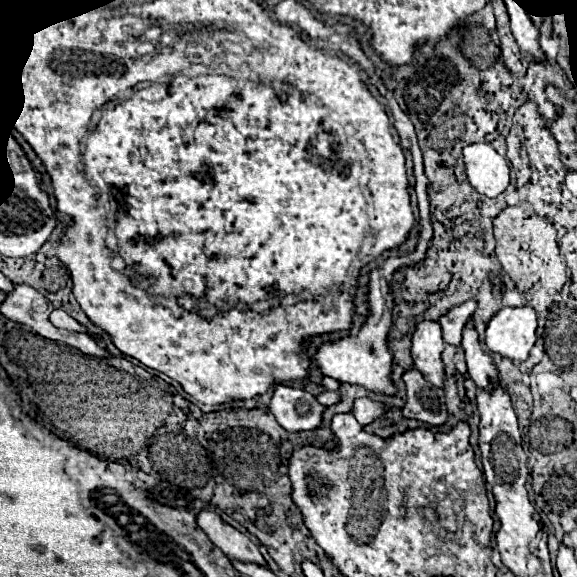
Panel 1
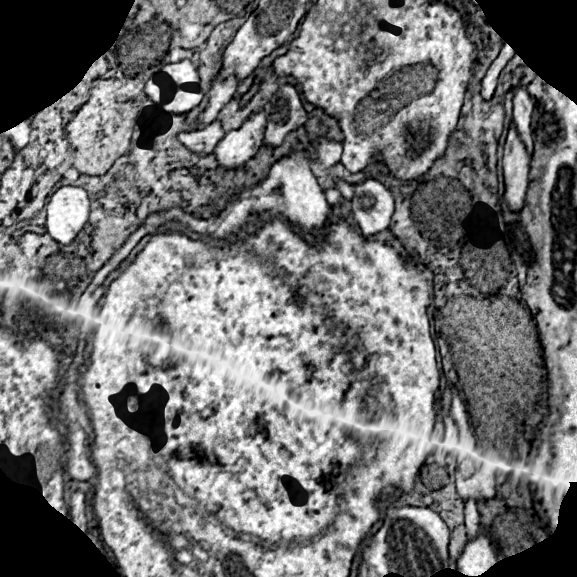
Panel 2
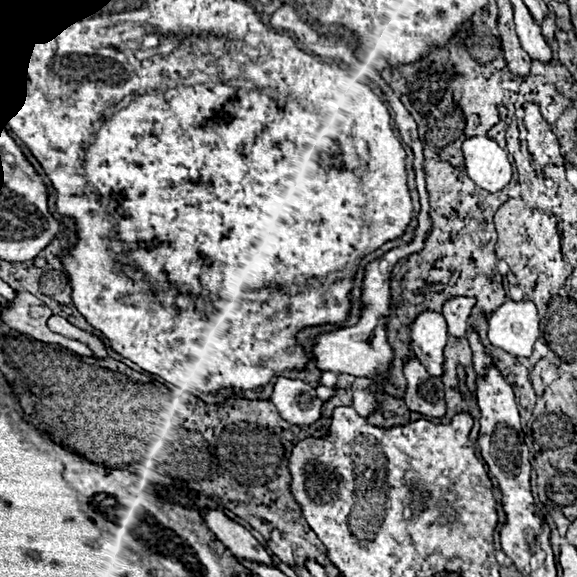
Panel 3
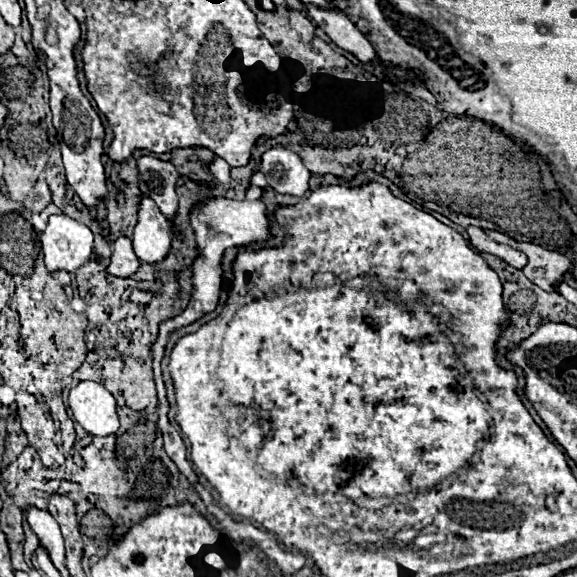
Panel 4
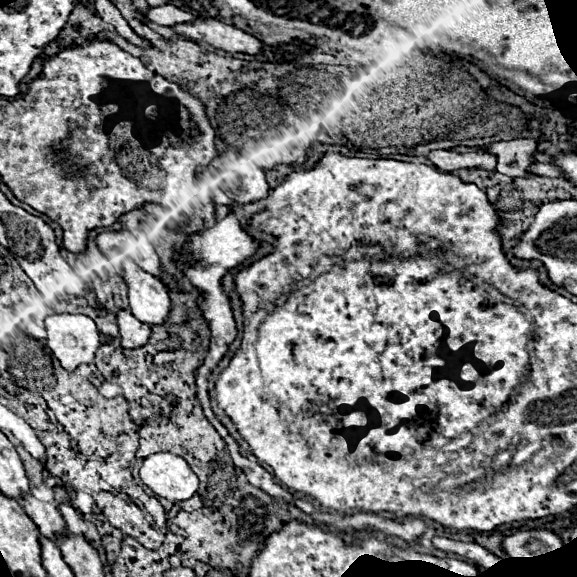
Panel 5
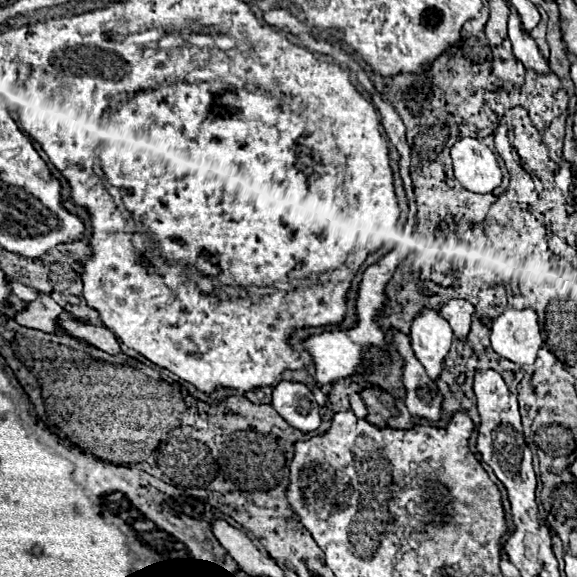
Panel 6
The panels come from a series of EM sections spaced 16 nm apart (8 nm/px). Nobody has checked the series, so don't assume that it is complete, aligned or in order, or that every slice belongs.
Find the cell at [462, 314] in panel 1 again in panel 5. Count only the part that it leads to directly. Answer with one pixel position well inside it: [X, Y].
[134, 334]

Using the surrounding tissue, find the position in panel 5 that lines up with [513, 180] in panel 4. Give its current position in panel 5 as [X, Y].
[450, 91]

